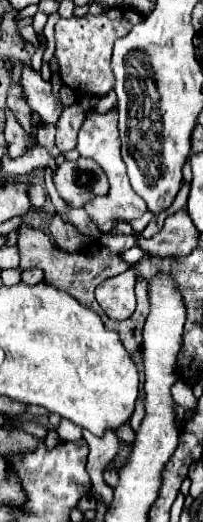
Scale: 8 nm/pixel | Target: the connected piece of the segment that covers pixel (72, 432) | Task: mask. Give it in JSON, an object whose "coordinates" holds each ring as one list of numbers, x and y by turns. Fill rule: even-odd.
{"coordinates":[[61,420,59,428,57,428,57,434,63,442,67,440,81,440,81,432,83,428,77,428,73,422,67,422,67,420]]}

